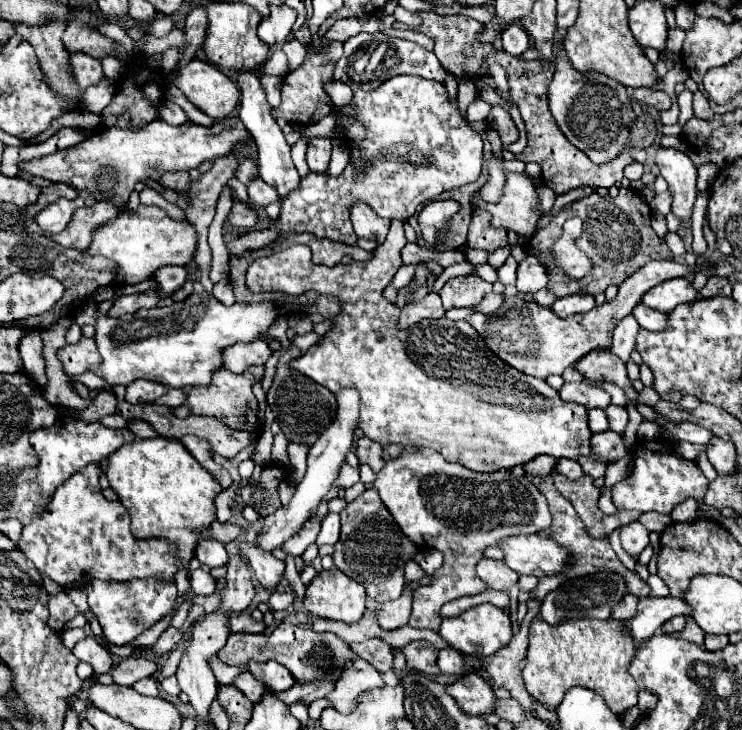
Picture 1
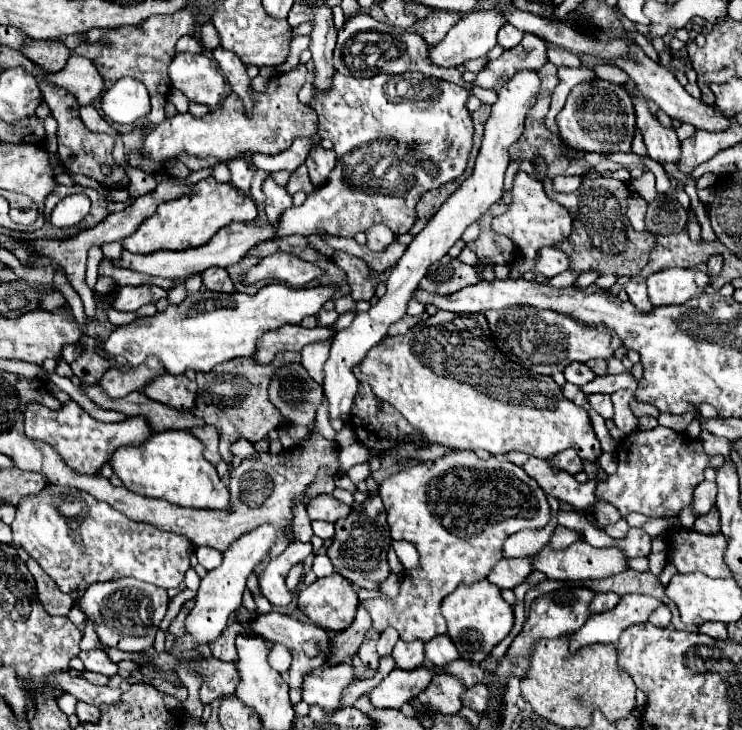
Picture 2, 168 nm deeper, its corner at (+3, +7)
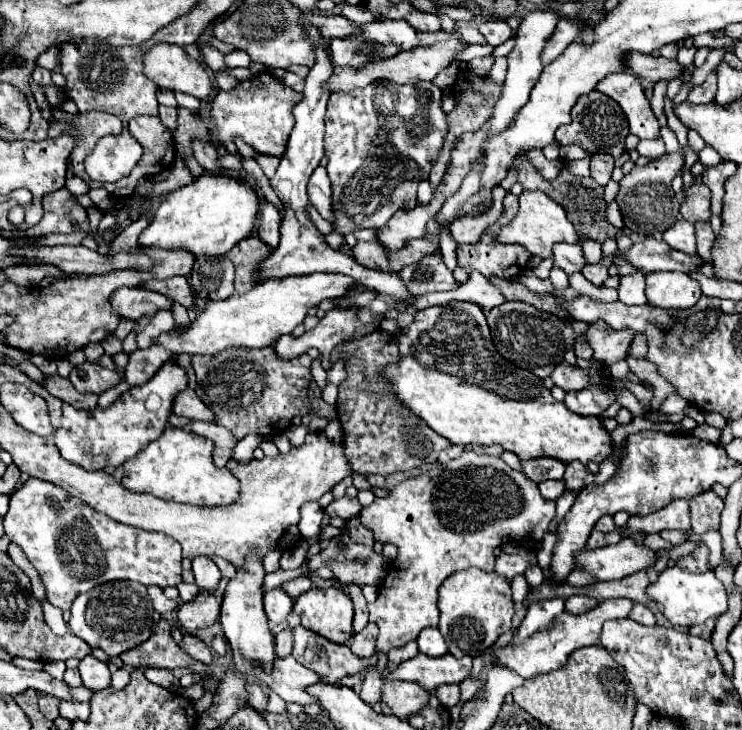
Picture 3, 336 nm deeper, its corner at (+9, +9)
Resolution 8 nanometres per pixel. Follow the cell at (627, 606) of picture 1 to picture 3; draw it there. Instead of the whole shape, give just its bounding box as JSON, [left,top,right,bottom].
[564,595,598,615]

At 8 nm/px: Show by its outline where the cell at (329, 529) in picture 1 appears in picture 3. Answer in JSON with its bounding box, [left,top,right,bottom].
[298,501,324,539]

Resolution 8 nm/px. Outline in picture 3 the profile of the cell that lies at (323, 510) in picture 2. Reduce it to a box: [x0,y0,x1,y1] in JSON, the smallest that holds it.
[324,497,362,519]

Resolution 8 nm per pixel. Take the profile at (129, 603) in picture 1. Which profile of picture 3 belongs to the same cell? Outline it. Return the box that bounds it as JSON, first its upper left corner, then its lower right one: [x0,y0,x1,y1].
[68,581,152,655]

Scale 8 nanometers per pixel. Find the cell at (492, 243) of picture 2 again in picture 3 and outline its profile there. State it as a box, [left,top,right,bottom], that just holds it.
[458,193,532,279]

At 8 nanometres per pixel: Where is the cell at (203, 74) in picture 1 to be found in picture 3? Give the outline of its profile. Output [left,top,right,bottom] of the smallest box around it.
[144,43,212,99]

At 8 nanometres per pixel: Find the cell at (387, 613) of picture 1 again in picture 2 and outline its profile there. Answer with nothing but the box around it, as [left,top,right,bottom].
[378,629,398,657]

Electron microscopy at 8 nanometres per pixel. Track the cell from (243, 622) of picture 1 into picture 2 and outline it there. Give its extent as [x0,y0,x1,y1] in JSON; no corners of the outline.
[248,611,330,705]

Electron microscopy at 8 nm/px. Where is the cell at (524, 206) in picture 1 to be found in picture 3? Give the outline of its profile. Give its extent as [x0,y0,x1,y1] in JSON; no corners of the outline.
[498,191,580,259]

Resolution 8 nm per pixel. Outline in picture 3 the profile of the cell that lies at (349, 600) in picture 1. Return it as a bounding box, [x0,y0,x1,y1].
[294,589,354,643]

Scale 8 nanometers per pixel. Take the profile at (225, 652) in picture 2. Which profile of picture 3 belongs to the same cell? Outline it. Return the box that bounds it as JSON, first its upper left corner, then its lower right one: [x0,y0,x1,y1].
[180,633,214,663]

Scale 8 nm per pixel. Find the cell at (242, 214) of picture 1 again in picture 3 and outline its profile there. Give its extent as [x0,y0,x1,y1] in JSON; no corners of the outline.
[140,175,258,255]

